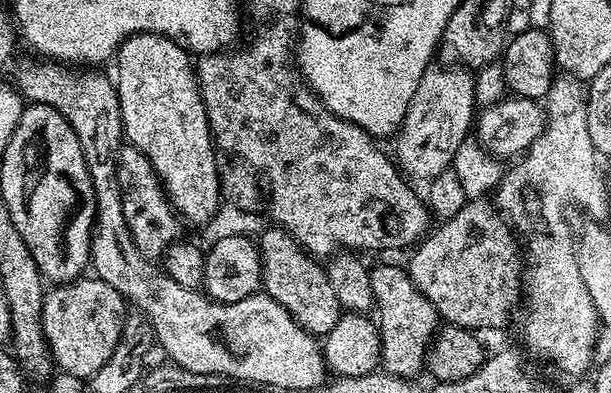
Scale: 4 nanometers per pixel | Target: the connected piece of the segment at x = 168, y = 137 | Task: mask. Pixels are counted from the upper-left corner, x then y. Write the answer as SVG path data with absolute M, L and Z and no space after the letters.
M137 32L134 36L129 36L127 40L124 40L117 50L116 61L118 60L118 76L116 75L116 87L118 89L118 101L121 104L122 130L125 139L133 147L140 149L152 162L158 174L158 179L162 181L162 186L167 190L167 195L170 197L171 203L176 207L178 214L183 219L188 220L190 218L196 224L206 224L217 214L218 199L221 201L224 193L220 179L220 168L218 172L218 160L214 157L214 152L216 153L216 141L210 130L208 114L202 101L202 91L198 88L196 68L192 60L190 64L190 59L192 59L191 53L179 41L169 40L167 36L158 36L155 32Z

